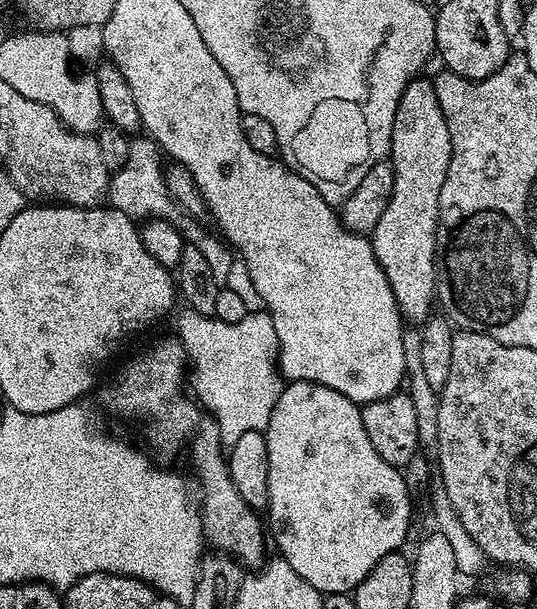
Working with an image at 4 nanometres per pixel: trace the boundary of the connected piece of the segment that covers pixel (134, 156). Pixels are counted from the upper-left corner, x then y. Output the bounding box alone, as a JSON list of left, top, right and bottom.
[126,134,210,246]

